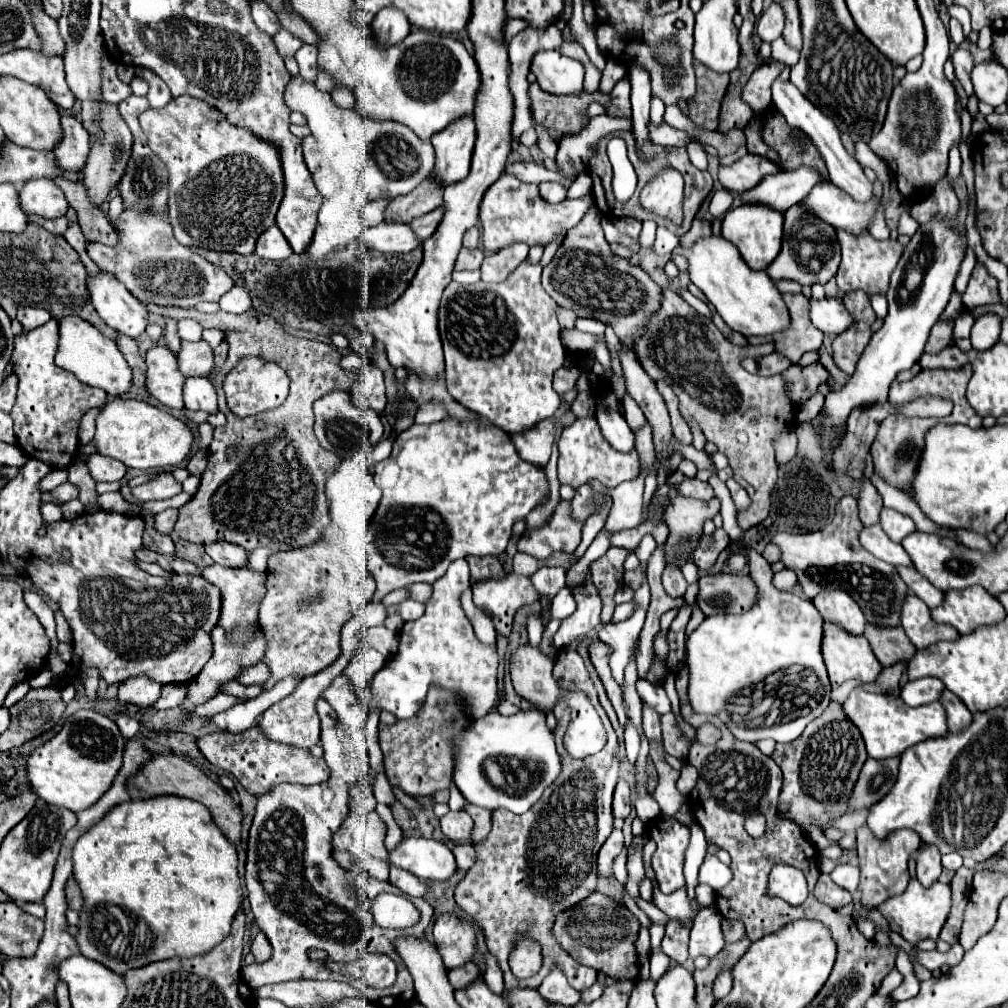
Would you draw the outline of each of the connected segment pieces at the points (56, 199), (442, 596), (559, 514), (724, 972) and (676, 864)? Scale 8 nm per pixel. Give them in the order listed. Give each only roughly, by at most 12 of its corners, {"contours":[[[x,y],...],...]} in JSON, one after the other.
{"contours":[[[47,177],[19,191],[27,215],[61,217],[69,209],[63,189]],[[467,561],[433,583],[423,617],[371,681],[413,717],[431,685],[469,719],[495,707],[499,653],[461,607]],[[561,499],[547,525],[525,531],[517,549],[535,559],[573,553],[583,523]],[[721,969],[713,985],[715,999],[731,991],[731,969]],[[659,815],[655,839],[653,869],[663,893],[685,885],[689,827]]]}

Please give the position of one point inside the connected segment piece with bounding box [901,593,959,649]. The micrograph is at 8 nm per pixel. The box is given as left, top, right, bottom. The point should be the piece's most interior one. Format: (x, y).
(922, 631)

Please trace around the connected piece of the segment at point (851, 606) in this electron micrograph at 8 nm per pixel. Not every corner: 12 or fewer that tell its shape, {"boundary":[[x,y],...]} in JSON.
{"boundary":[[845,589],[819,593],[813,603],[823,619],[863,633],[861,607]]}

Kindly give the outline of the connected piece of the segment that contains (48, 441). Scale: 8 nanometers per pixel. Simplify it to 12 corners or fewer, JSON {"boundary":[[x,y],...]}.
{"boundary":[[57,321],[15,337],[25,455],[65,467],[107,393],[53,363]]}

